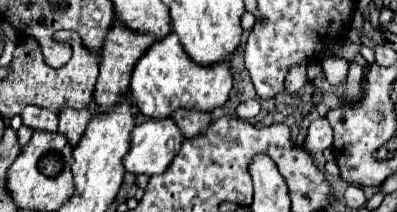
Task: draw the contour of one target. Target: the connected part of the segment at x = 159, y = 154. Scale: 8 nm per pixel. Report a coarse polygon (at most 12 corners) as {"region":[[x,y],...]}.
{"region":[[173,118],[147,120],[131,132],[123,166],[161,174],[183,140]]}

